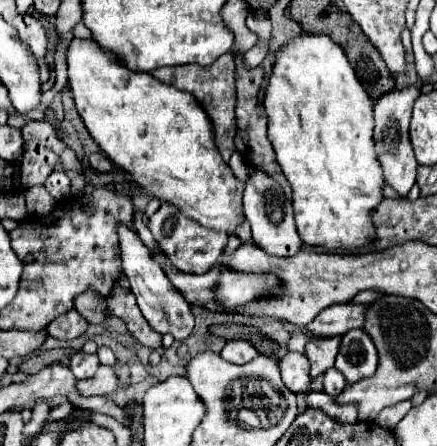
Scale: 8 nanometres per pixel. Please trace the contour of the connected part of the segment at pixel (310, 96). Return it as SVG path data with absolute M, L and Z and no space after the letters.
M302 33L296 39L288 39L274 55L274 65L272 65L272 73L268 75L268 83L264 89L264 97L262 97L262 105L266 109L268 115L268 139L276 151L276 159L294 191L294 217L296 217L296 227L298 233L302 237L304 243L308 245L322 245L330 251L334 249L362 249L368 245L368 241L374 235L374 227L372 227L372 219L370 217L370 209L374 209L380 201L382 201L382 185L384 185L384 175L380 169L380 163L376 159L376 151L374 151L374 141L372 141L372 129L374 129L374 121L372 121L372 101L366 93L366 89L362 87L362 83L358 81L354 69L350 67L344 51L340 49L340 45L336 45L330 37L326 35L310 35L310 33Z

